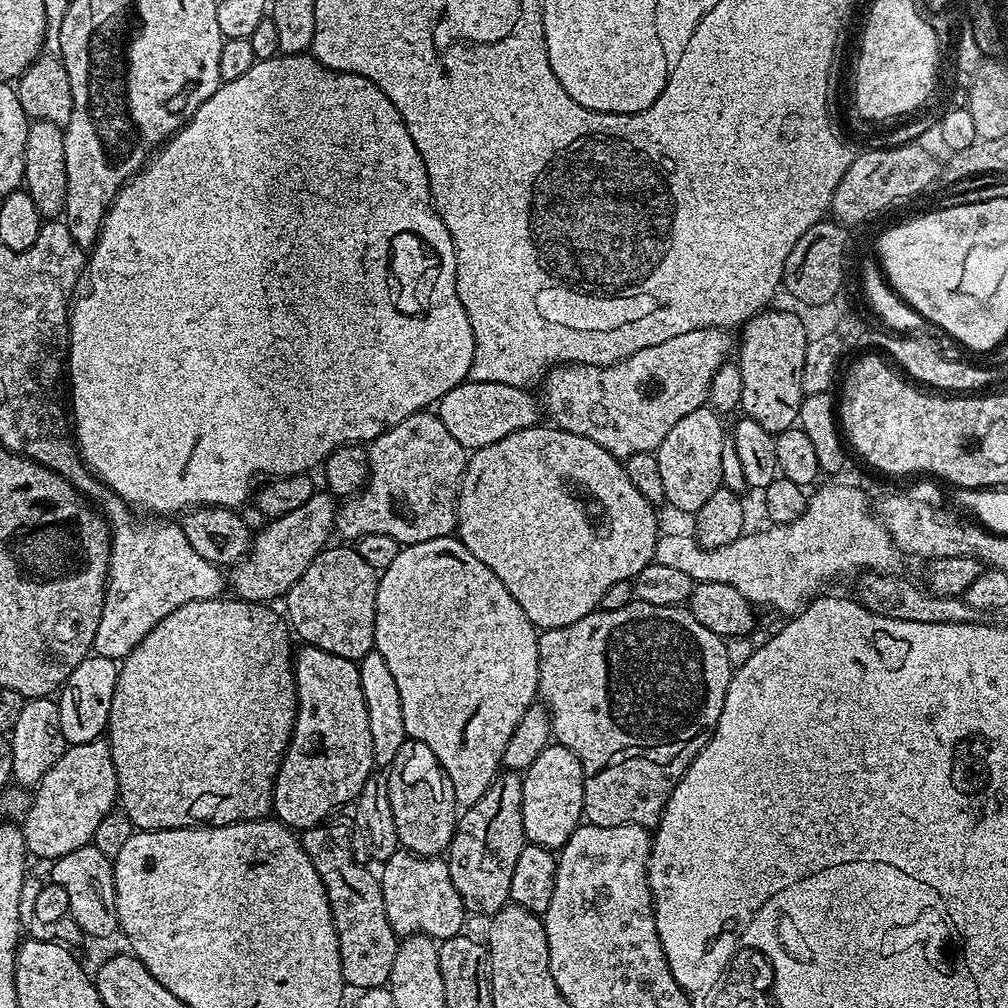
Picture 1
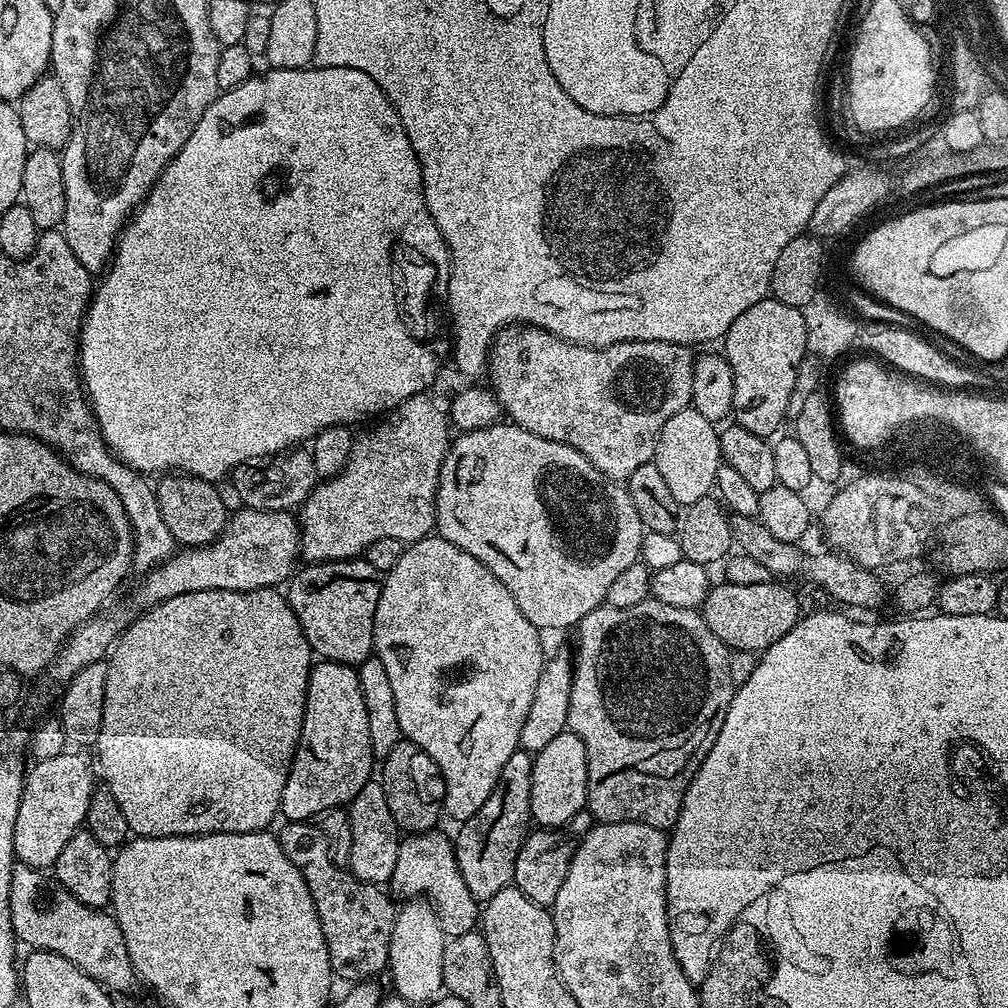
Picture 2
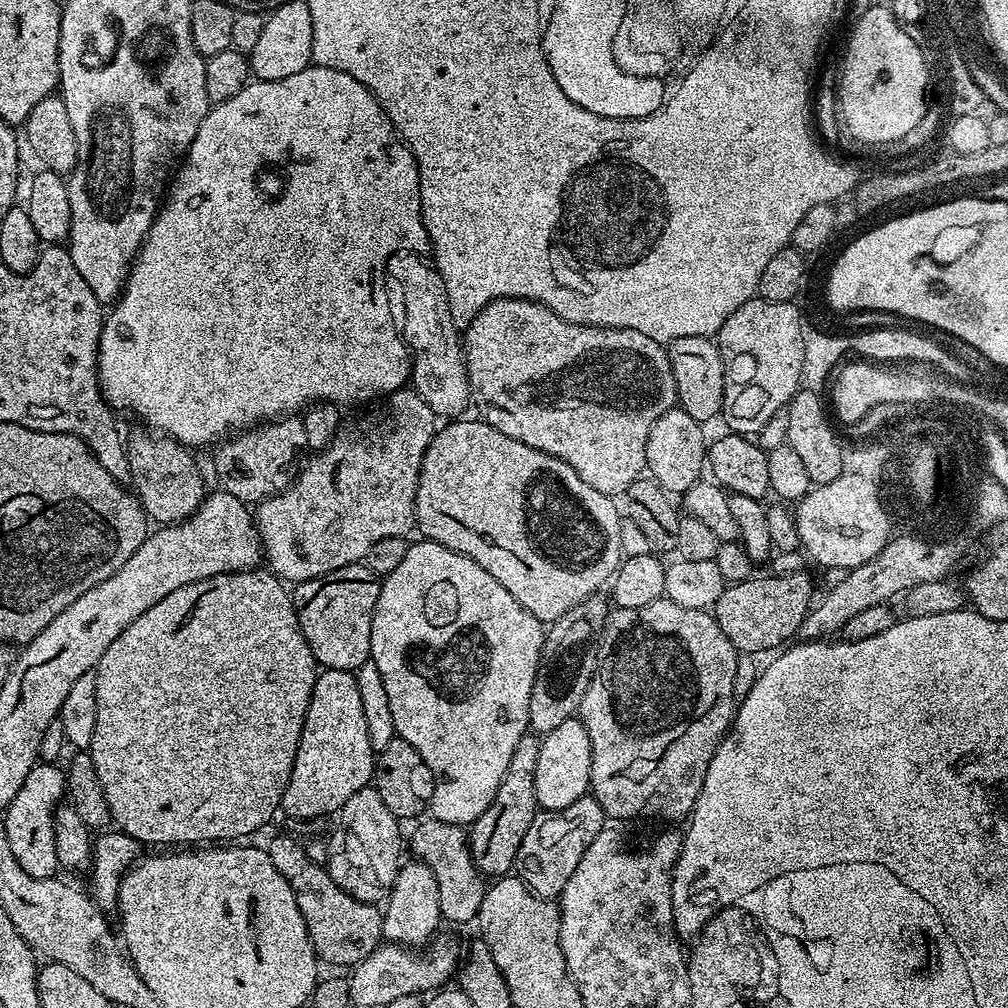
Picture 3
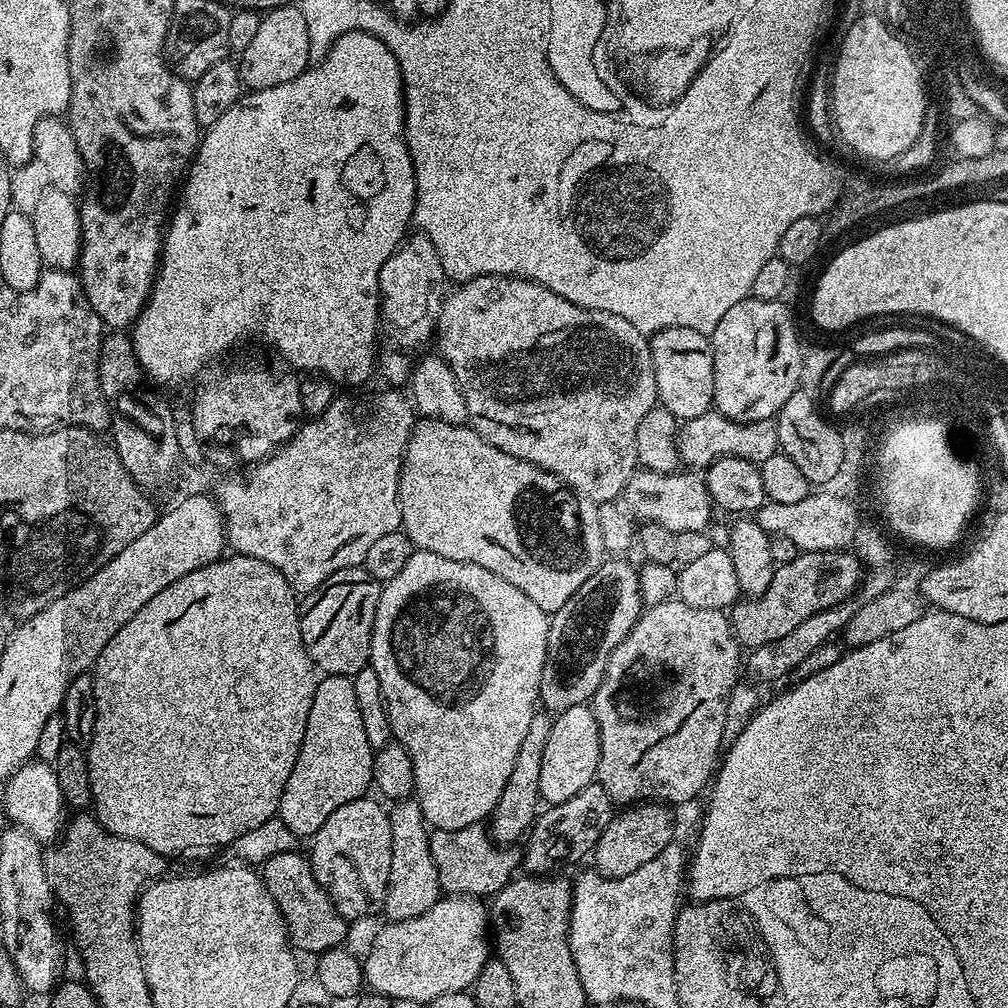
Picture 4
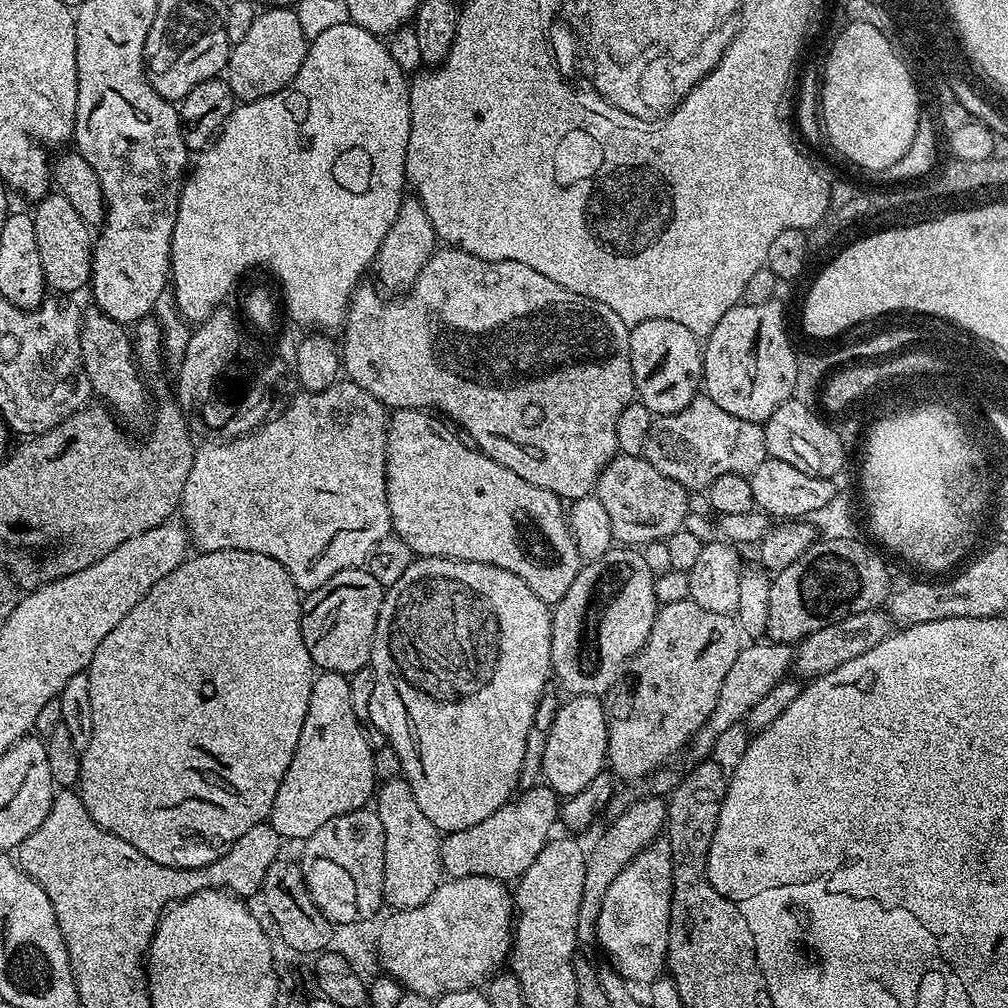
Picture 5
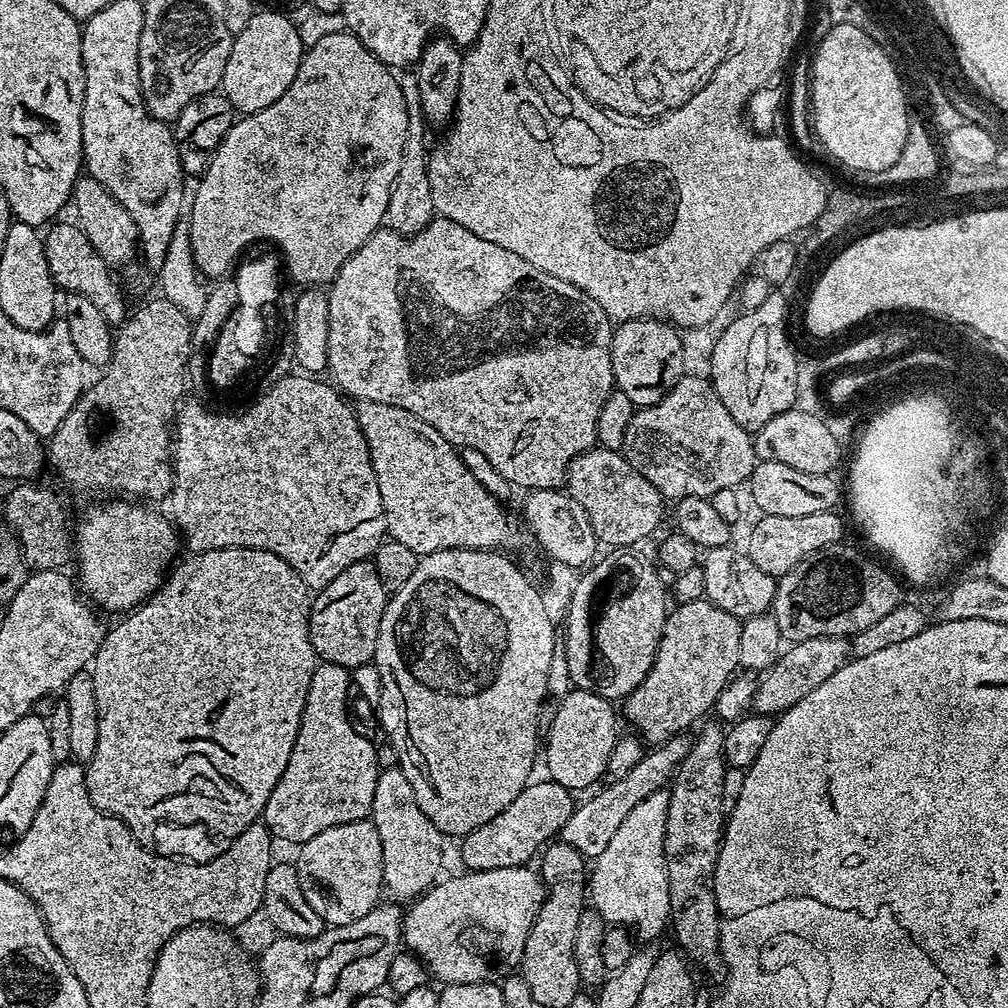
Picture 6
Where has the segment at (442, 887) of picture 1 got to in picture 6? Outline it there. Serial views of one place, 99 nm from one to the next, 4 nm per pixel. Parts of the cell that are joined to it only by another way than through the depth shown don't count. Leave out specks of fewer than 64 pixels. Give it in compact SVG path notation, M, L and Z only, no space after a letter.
M550 778L543 779L527 784L522 794L518 794L518 798L514 798L514 802L510 802L502 814L490 818L490 822L482 822L478 830L470 830L470 834L463 836L459 844L460 860L465 869L481 872L525 867L529 863L528 859L540 847L541 851L545 845L559 837L574 807L573 793Z

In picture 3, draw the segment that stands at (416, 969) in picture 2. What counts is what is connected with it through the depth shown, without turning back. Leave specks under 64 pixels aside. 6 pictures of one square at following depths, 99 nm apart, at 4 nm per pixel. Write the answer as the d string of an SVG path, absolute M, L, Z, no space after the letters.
M415 858L401 863L392 893L382 908L380 935L387 943L405 946L424 946L437 935L436 927L442 924L440 899L438 898L438 878L422 860Z

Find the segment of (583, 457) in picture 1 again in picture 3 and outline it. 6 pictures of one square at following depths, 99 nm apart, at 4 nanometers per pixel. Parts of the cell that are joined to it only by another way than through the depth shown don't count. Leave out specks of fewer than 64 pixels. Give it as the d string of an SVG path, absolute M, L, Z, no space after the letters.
M456 418L445 423L448 425L445 428L443 425L437 431L436 437L432 439L426 450L416 491L416 528L420 532L419 535L425 540L438 542L474 562L478 562L478 566L482 566L482 570L486 570L486 574L498 578L498 582L502 582L502 586L506 586L506 590L510 590L510 594L514 594L514 598L518 598L520 605L526 610L530 610L530 614L534 614L534 618L538 618L542 622L560 620L569 612L581 607L585 603L584 599L594 595L604 583L607 585L615 576L617 568L620 567L622 517L620 517L619 510L616 509L617 501L611 496L602 494L602 490L594 490L594 486L582 482L582 478L578 478L574 466L562 462L562 458L554 458L542 450L534 450L530 446L526 446L526 442L518 442L518 438L506 438L506 434L502 434L502 430L494 430L494 426L490 426L485 420L468 419Z

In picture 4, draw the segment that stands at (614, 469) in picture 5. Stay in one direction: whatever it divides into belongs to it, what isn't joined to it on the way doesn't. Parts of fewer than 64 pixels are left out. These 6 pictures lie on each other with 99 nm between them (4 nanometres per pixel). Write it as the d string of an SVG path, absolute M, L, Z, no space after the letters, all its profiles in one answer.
M692 470L637 471L625 486L623 499L637 521L657 524L672 533L705 531L712 520L712 512L714 513L714 505L703 475Z

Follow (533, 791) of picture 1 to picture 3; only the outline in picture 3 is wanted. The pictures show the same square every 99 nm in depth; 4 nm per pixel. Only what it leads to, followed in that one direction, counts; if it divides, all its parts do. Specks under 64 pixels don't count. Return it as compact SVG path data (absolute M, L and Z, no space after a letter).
M578 718L564 720L554 730L543 733L538 750L538 766L534 770L534 790L537 805L545 813L557 812L570 802L578 802L588 791L590 778L590 734Z

